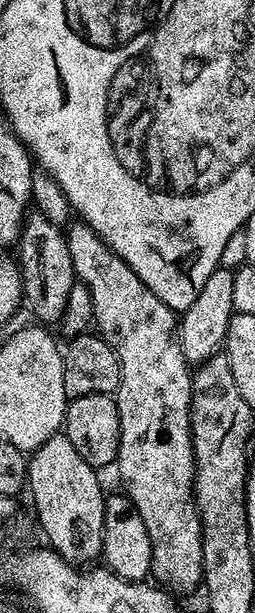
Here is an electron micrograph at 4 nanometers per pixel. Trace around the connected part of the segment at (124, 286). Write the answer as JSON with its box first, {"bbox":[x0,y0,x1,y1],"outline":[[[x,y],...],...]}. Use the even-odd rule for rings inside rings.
{"bbox":[66,223,204,593],"outline":[[[72,223],[66,236],[76,280],[87,285],[92,300],[92,321],[95,332],[116,352],[120,364],[120,382],[115,391],[120,416],[120,442],[114,469],[124,480],[123,492],[132,501],[146,525],[152,548],[151,576],[165,590],[188,593],[201,584],[204,575],[202,559],[202,523],[196,506],[196,460],[192,450],[192,374],[182,355],[178,336],[177,314],[118,256],[89,225]]]}

